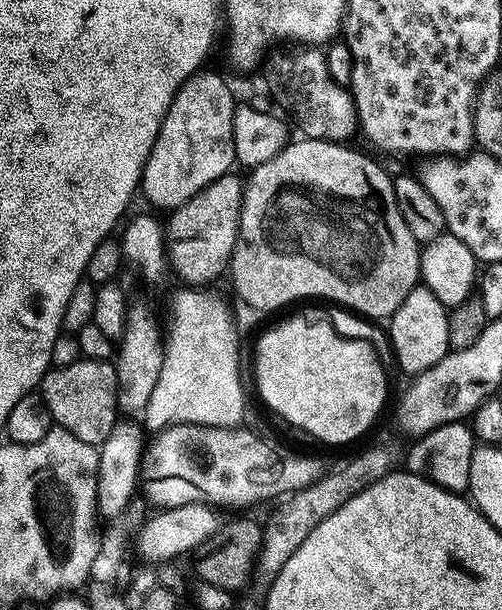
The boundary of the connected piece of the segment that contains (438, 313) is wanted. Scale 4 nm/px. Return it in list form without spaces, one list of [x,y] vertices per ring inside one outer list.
[[[417,285],[406,297],[406,301],[402,301],[402,305],[398,305],[398,309],[390,316],[386,332],[394,363],[400,366],[408,377],[418,376],[426,369],[438,365],[438,361],[442,361],[442,357],[448,354],[449,312],[449,308],[444,307],[442,301],[438,301],[438,297],[434,297],[428,287]]]

